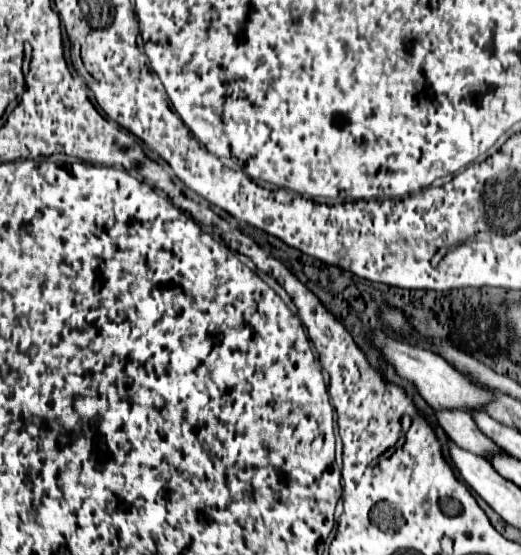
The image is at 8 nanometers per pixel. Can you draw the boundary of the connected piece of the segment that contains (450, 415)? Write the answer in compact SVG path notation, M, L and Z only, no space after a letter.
M435 410L435 416L437 416L439 426L449 434L449 438L457 446L461 446L477 456L483 456L483 458L491 452L501 450L477 428L477 424L473 422L469 412L465 412L465 410Z

